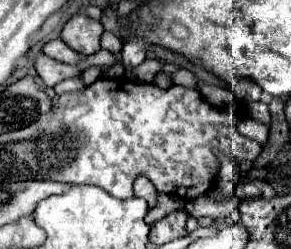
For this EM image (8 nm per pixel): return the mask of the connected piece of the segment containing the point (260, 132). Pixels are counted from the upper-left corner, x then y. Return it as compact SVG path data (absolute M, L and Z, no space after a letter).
M241 119L235 127L237 127L239 133L243 133L245 137L255 139L255 141L259 141L261 145L267 143L267 133L269 133L269 127L267 127L267 125L257 123L257 121L253 121L253 119Z

